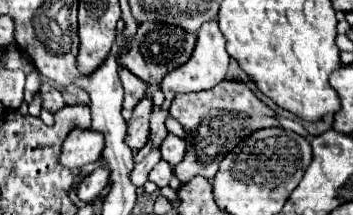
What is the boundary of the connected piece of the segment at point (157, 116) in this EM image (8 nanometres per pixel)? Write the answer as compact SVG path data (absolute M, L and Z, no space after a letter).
M159 108L153 111L150 117L150 140L136 154L140 155L140 159L134 156L133 160L135 164L139 161L142 161L151 149L159 147L161 145L164 138L168 135L165 121L169 116L170 115L168 111L163 111Z

